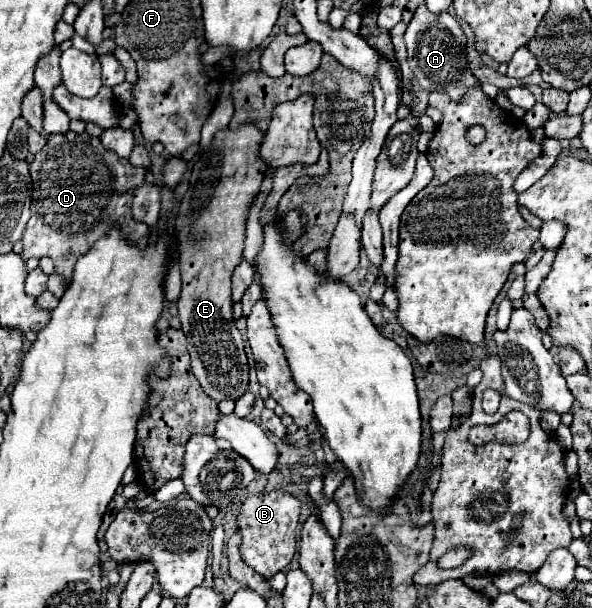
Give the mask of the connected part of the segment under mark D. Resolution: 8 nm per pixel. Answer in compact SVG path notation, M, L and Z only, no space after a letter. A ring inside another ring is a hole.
M71 130L65 132L65 134L51 134L47 138L45 148L31 162L33 206L31 206L31 218L29 218L25 234L23 234L23 252L21 252L23 260L51 256L53 262L55 262L55 272L63 274L69 280L71 272L73 272L75 258L85 254L93 246L93 242L97 242L97 238L101 238L107 232L107 228L113 226L113 224L119 224L123 228L123 232L135 244L141 244L141 248L143 248L147 244L149 226L133 220L131 200L133 200L135 186L145 180L145 172L147 172L145 168L131 166L129 160L119 158L117 154L105 150L101 146L99 138L95 138L95 136L75 134Z

